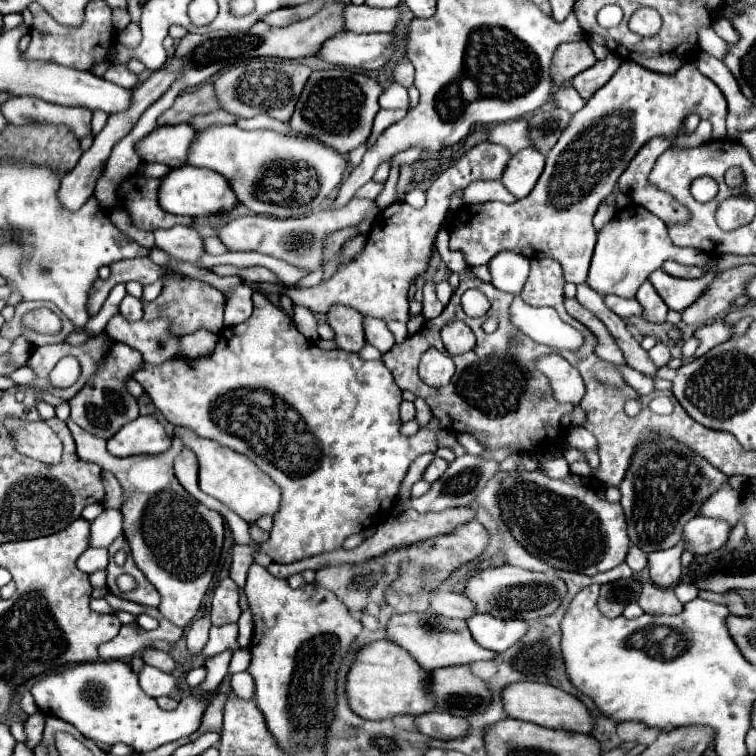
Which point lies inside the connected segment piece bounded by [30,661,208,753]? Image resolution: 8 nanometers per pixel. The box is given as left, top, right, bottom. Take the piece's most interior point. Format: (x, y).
(103, 700)

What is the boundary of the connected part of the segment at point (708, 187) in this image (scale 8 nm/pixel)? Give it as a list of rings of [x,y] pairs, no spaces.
[[[698,177],[692,181],[692,187],[690,187],[692,195],[696,201],[712,201],[718,193],[718,183],[712,179],[712,177]]]

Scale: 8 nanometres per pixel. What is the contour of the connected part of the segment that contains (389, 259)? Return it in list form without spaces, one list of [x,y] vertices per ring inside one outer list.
[[[480,143],[472,147],[462,159],[448,167],[428,189],[428,199],[422,209],[414,209],[408,203],[392,203],[376,219],[366,237],[364,249],[348,263],[342,263],[338,271],[324,283],[310,289],[286,289],[296,305],[304,305],[314,313],[328,313],[334,305],[346,305],[360,311],[364,317],[382,319],[394,333],[396,343],[408,337],[408,289],[412,281],[428,269],[434,239],[450,211],[450,197],[464,191],[474,181],[496,181],[502,177],[508,165],[510,151],[496,143]]]

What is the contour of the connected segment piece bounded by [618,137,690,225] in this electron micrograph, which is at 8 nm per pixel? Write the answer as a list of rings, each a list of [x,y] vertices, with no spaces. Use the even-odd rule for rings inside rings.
[[[660,137],[650,139],[618,179],[620,191],[624,191],[636,205],[642,205],[650,213],[658,215],[666,225],[684,223],[690,219],[688,211],[680,203],[676,203],[668,193],[648,183],[650,169],[670,145],[672,145],[672,139],[660,139]]]

